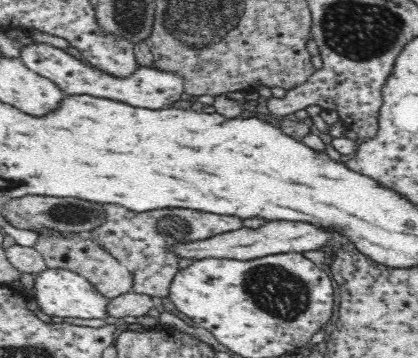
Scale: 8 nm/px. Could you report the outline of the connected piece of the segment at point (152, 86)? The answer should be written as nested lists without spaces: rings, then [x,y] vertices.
[[[40,42],[24,46],[20,58],[28,69],[52,81],[66,96],[88,94],[130,106],[159,110],[170,108],[180,102],[182,94],[186,93],[184,77],[175,71],[162,71],[154,65],[139,65],[138,63],[134,73],[126,77],[116,77],[85,60],[72,56],[66,50]]]

